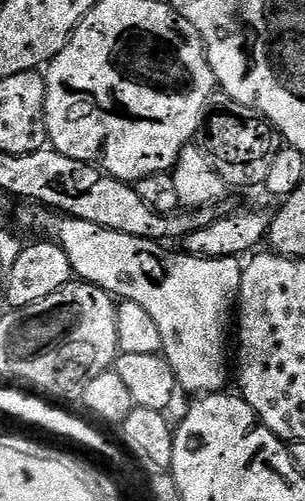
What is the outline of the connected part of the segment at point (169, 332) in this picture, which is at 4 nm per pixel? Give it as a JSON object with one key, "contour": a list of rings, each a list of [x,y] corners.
{"contour":[[[71,218],[61,219],[61,224],[57,226],[56,232],[60,247],[66,250],[66,258],[70,258],[70,266],[73,273],[83,283],[93,284],[102,290],[106,290],[114,298],[119,298],[121,301],[133,300],[138,302],[138,306],[143,306],[150,313],[150,318],[154,318],[154,322],[158,325],[158,334],[162,334],[162,355],[167,360],[168,365],[174,370],[176,375],[176,383],[181,389],[184,388],[188,392],[196,392],[192,394],[215,394],[225,391],[224,383],[228,380],[228,364],[230,368],[230,352],[228,356],[228,323],[233,323],[234,309],[238,304],[240,295],[240,270],[242,267],[241,261],[237,257],[230,258],[198,258],[176,252],[160,252],[161,245],[155,240],[147,240],[146,238],[134,238],[134,234],[122,234],[118,230],[110,230],[102,226],[94,226],[94,222],[86,222],[85,220],[74,220]]]}

